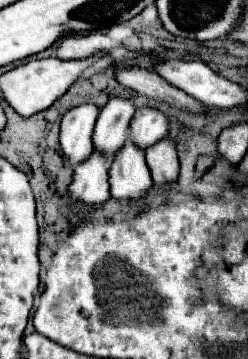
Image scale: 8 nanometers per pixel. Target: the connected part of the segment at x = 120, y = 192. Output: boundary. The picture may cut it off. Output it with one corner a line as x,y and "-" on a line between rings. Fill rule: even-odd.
125,144
109,168
109,192
117,202
135,202
151,190
151,174
145,164
145,152
133,144

